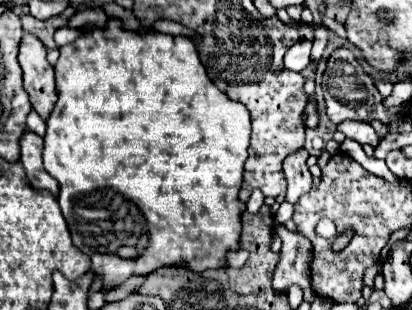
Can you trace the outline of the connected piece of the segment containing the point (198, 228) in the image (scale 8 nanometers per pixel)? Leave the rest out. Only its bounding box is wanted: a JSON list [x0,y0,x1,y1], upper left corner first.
[44,20,250,290]

